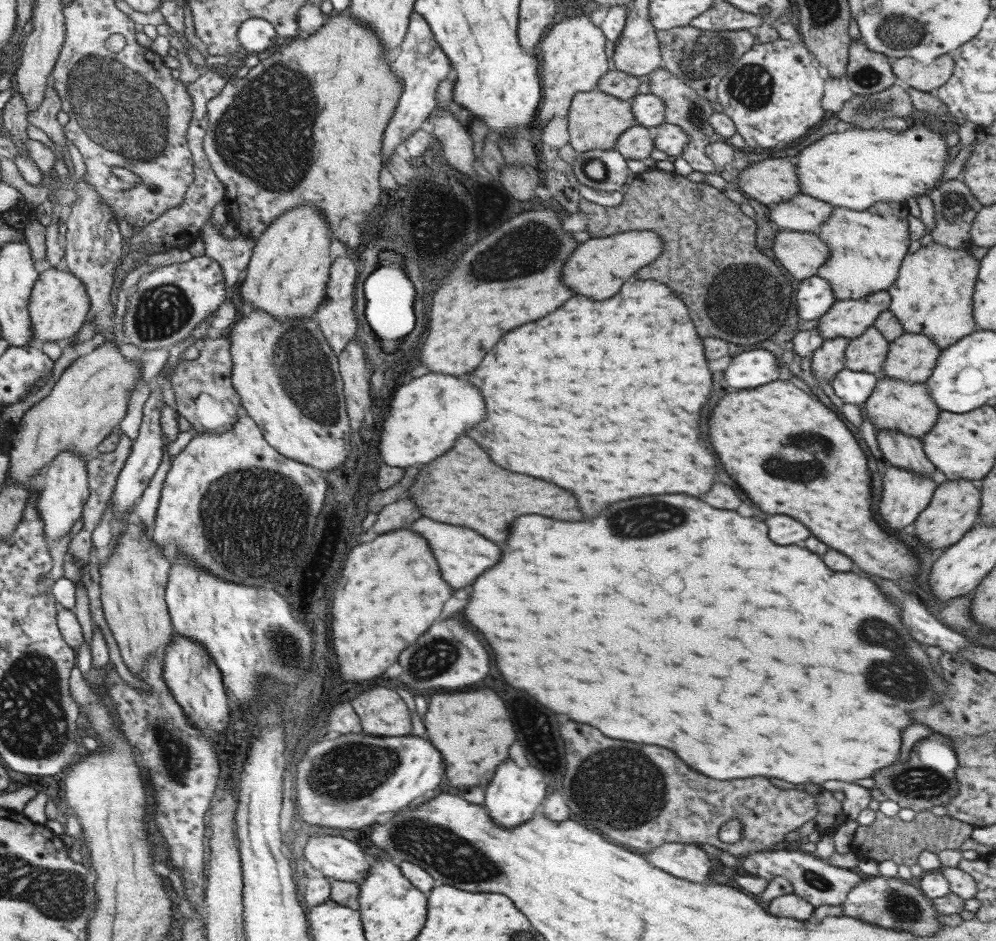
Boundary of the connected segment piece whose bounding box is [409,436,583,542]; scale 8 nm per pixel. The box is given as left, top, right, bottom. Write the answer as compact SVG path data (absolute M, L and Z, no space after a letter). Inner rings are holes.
M467 436L457 438L455 446L439 460L423 466L409 492L423 516L441 520L443 524L471 528L493 542L503 542L509 524L521 514L541 514L555 520L583 520L571 492L495 466L489 456L485 456L485 450Z

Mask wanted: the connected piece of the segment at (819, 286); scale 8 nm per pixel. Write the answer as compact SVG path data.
M810 276L801 281L794 291L797 316L801 320L815 320L823 316L836 301L825 279Z

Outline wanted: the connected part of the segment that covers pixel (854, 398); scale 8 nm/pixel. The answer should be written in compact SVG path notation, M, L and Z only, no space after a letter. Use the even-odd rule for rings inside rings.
M843 367L830 380L835 396L847 404L861 404L867 401L878 376L855 372Z

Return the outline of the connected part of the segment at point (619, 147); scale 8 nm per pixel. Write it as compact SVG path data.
M637 124L627 128L619 136L613 149L625 160L639 161L647 159L654 150L649 130Z

